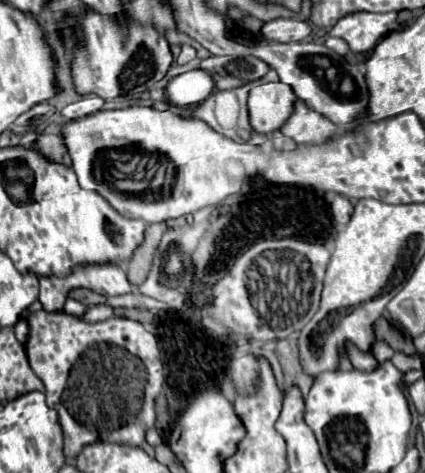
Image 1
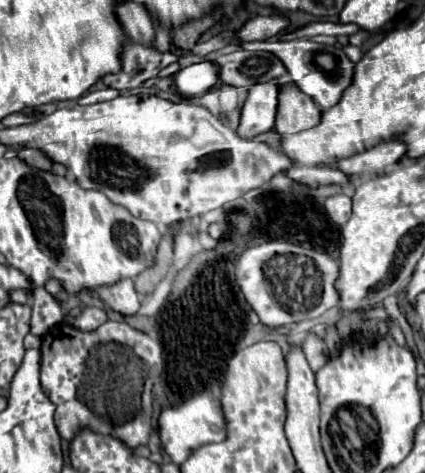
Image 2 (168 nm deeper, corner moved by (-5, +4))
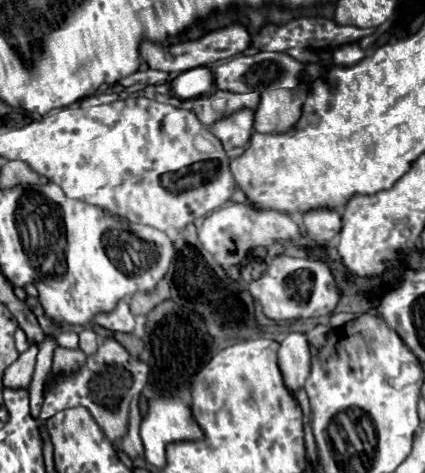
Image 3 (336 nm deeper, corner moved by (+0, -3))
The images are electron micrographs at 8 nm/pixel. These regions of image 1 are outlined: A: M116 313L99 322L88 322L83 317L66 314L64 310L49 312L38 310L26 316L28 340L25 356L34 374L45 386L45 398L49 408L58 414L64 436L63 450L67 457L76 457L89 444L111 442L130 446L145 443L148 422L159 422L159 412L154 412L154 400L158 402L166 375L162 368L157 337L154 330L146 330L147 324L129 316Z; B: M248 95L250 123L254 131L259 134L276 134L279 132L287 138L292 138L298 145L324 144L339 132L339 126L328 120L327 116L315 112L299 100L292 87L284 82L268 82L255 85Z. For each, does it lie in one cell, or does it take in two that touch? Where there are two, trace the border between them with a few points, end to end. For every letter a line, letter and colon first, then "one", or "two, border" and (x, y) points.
A: one
B: two, border (298, 100), (294, 103), (294, 110), (290, 117), (279, 131)

